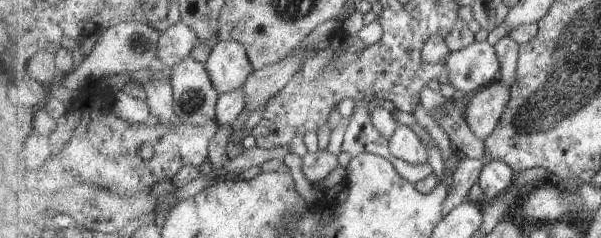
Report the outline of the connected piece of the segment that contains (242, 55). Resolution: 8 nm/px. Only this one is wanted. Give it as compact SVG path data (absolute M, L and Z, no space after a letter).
M221 40L216 43L205 65L220 95L243 87L255 70L247 55L247 48L236 41Z

